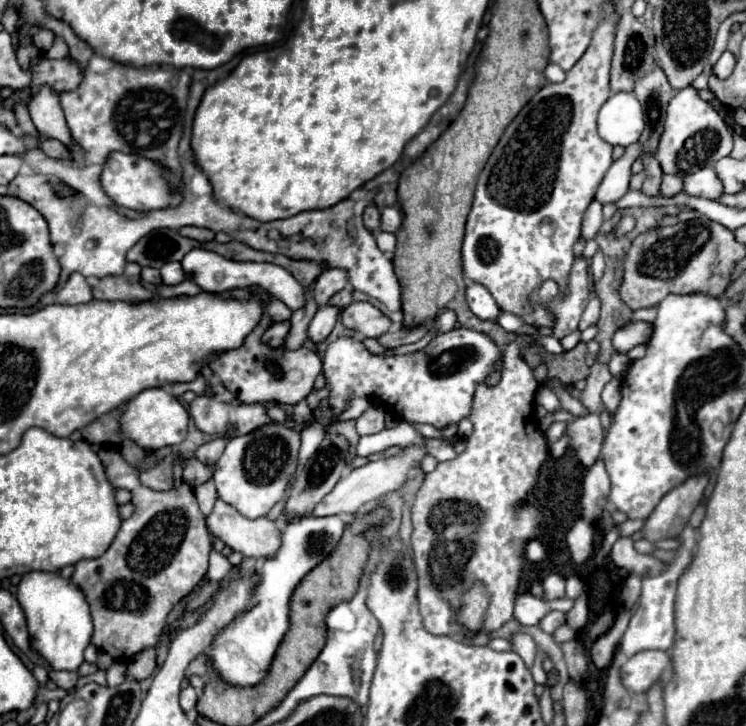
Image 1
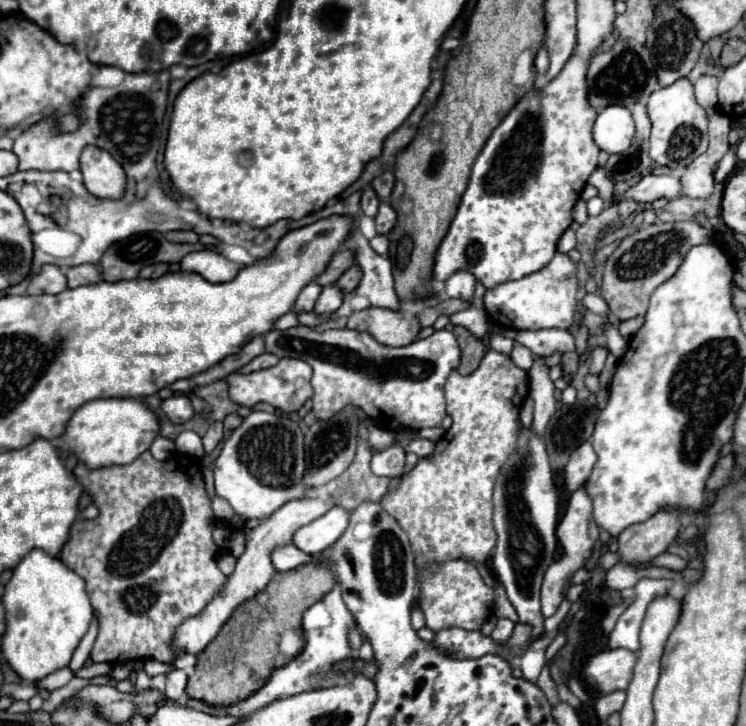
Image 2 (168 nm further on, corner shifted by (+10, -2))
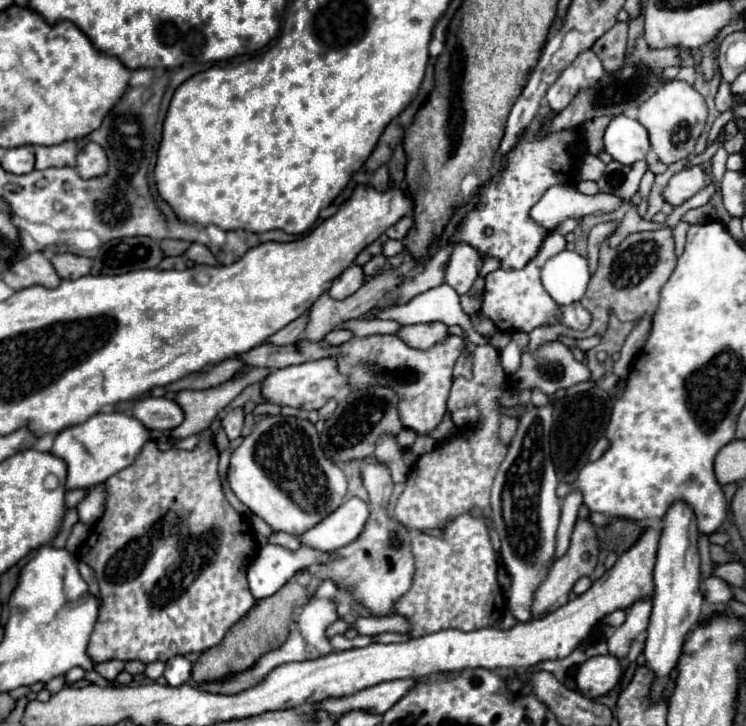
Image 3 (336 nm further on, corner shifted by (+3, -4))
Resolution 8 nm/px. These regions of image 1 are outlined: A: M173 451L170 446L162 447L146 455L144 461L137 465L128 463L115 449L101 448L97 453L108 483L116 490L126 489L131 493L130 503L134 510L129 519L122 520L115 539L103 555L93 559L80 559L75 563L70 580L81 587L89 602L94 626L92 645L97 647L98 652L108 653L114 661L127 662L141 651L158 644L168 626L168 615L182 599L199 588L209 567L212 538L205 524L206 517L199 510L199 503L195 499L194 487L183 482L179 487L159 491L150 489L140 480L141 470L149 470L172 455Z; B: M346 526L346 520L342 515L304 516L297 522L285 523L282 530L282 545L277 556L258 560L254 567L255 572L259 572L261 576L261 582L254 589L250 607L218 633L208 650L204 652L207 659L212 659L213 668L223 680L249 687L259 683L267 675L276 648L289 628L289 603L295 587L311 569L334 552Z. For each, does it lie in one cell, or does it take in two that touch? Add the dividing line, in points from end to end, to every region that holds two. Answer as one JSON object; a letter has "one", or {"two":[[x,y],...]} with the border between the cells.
{"A":"one","B":"one"}

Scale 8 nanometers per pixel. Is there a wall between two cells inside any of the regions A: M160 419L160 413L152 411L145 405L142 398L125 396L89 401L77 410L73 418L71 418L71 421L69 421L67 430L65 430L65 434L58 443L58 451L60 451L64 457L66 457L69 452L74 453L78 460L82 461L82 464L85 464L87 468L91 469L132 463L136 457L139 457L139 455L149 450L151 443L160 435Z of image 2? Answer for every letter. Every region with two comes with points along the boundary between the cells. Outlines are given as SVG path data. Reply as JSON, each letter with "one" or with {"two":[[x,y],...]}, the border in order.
{"A":"one"}

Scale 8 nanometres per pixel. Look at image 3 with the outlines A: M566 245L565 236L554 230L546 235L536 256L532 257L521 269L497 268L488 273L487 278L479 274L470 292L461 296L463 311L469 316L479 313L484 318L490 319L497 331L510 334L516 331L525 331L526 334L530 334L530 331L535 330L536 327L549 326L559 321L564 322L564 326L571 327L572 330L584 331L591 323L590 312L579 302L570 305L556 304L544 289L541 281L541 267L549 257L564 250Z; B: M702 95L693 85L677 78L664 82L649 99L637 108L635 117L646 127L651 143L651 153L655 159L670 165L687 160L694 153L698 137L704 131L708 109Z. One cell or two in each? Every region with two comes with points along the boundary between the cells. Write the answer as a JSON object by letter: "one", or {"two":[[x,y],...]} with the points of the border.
{"A":{"two":[[485,278],[482,295],[479,312]]},"B":"one"}

